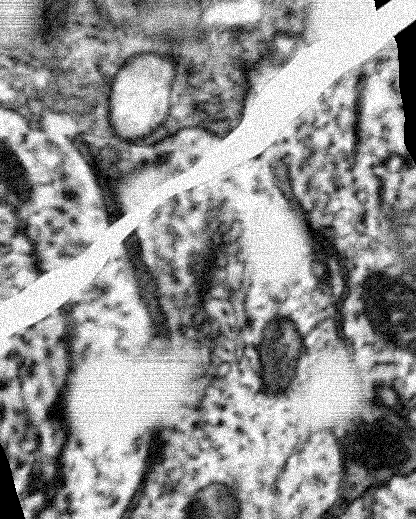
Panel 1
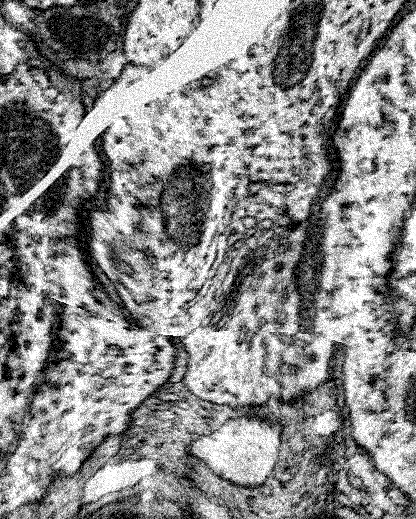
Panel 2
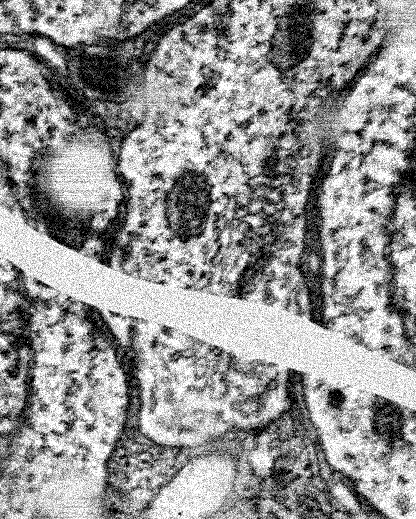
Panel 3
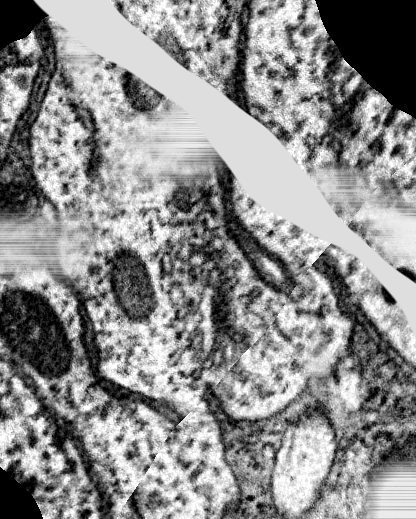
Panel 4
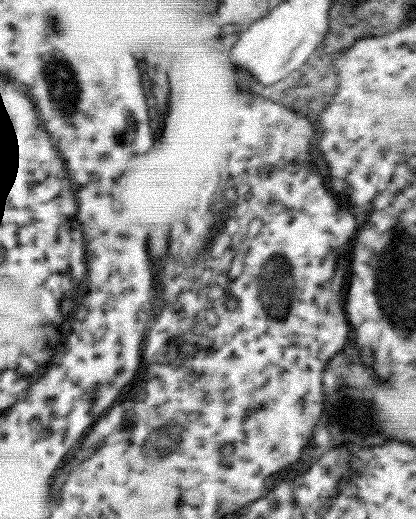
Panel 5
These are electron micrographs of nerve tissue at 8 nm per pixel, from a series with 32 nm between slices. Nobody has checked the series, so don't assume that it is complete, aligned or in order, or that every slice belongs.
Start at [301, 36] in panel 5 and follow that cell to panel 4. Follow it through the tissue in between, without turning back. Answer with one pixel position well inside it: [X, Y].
[308, 452]

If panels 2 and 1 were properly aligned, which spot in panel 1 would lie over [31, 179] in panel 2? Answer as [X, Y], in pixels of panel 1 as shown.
[387, 287]

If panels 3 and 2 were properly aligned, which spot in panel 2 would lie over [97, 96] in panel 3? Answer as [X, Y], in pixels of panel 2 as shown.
[73, 59]

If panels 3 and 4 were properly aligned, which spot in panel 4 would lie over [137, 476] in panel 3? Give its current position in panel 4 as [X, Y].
[252, 455]

